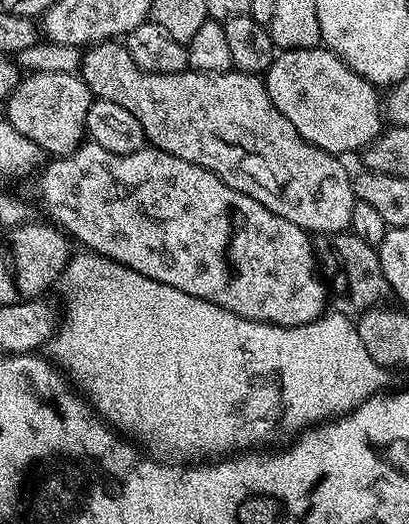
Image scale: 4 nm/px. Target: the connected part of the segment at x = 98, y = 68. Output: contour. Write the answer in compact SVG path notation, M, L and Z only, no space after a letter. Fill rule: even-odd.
M108 41L96 43L83 51L81 77L85 85L89 85L95 99L113 101L121 105L121 109L129 109L129 113L133 113L133 117L141 121L141 129L150 146L173 157L181 157L181 161L201 165L225 181L225 185L253 197L253 201L277 213L277 217L293 221L293 225L302 231L316 236L323 235L315 243L315 254L329 284L332 306L338 314L358 317L386 300L383 298L391 290L381 269L378 250L356 235L335 235L338 231L346 232L351 226L353 205L357 198L351 184L352 172L347 172L343 164L346 162L340 156L331 155L307 143L305 137L301 137L301 133L289 125L289 117L285 117L285 113L273 105L266 82L260 76L234 69L225 73L205 73L190 69L177 73L148 73L139 68L137 61L133 61L126 45L119 41Z

